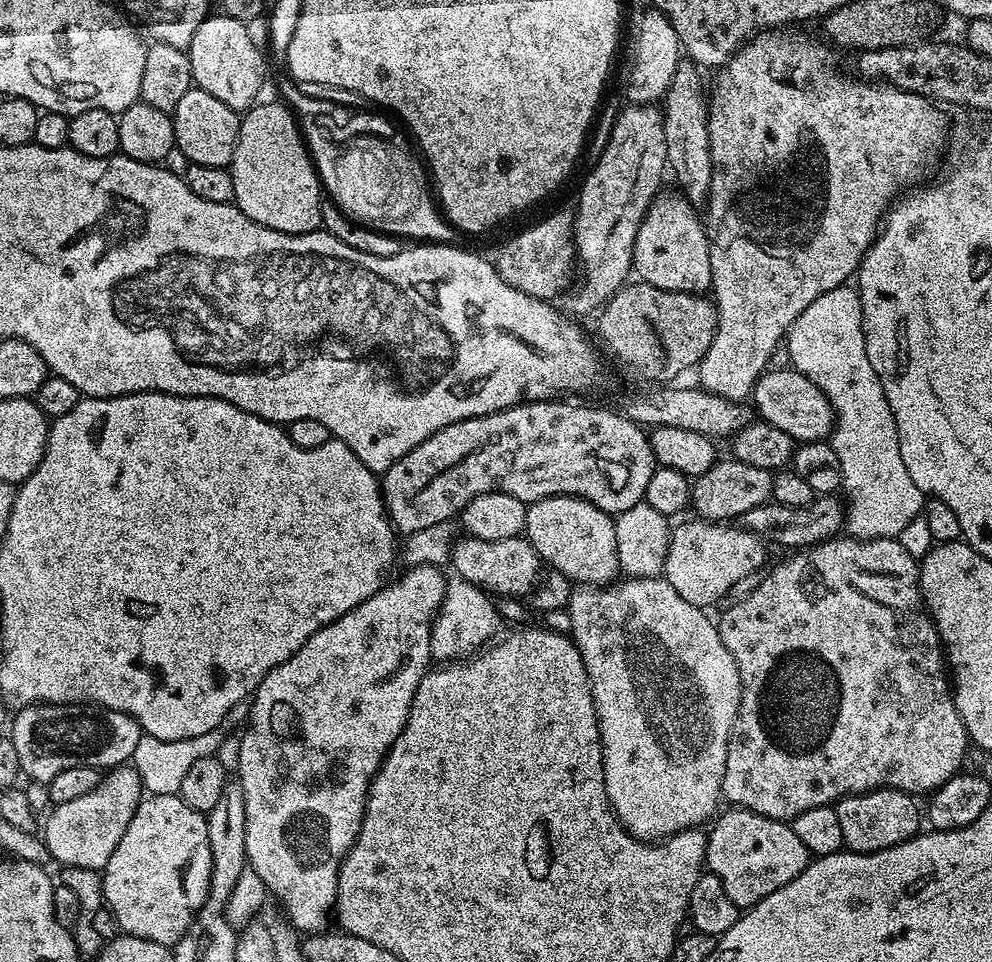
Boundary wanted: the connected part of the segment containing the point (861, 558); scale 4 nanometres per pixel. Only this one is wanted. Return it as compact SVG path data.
M829 538L823 543L813 544L813 546L803 550L793 551L789 555L792 556L789 560L784 560L777 568L770 569L768 577L765 578L764 576L756 588L741 595L736 600L738 601L737 604L730 605L720 616L720 628L718 627L720 643L724 645L724 649L732 657L732 663L736 666L736 675L740 678L740 702L736 705L736 715L732 722L732 734L728 737L728 753L726 754L726 766L724 767L724 779L722 781L722 796L725 801L729 800L732 806L735 806L737 809L754 816L759 816L768 822L776 822L772 820L792 822L806 811L835 805L837 802L853 794L871 794L877 790L895 790L909 794L917 794L916 792L932 794L961 771L960 763L964 760L964 751L970 748L968 733L964 730L964 724L960 720L960 715L956 713L956 705L953 704L951 695L946 691L946 660L942 655L940 636L937 634L936 626L932 623L922 603L918 587L918 568L914 560L912 564L911 554L899 544L901 541L896 538L870 540L867 542L855 538L840 539Z

